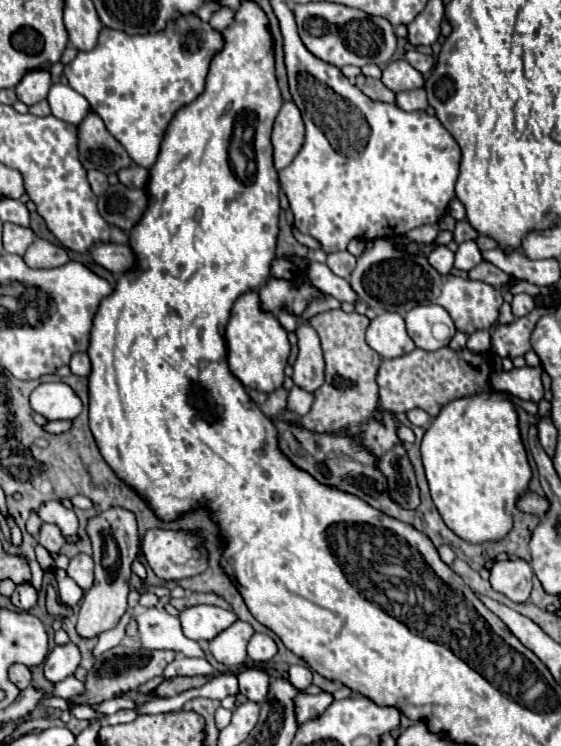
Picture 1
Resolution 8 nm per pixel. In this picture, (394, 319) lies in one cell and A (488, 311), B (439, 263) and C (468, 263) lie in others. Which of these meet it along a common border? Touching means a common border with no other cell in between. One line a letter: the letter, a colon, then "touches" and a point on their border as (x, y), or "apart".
A: touches (392, 312)
B: apart
C: apart

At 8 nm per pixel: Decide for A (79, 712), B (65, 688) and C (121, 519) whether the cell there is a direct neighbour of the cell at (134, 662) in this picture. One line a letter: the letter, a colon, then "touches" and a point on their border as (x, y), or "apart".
A: touches (80, 704)
B: touches (77, 694)
C: apart

